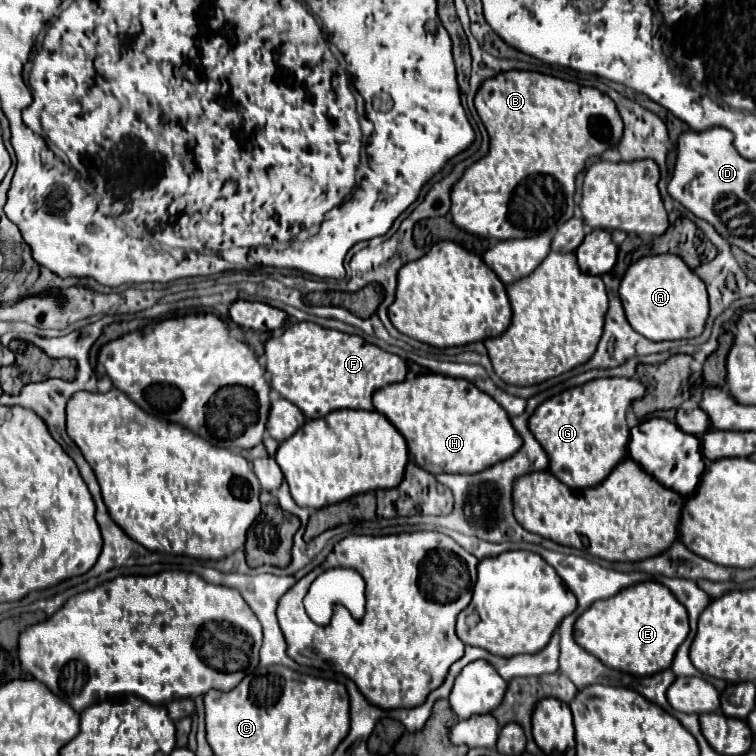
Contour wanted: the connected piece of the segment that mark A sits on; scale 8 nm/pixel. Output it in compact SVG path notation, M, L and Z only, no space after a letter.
M674 254L644 256L634 262L622 278L620 298L630 326L652 342L700 336L708 318L708 294L704 282Z

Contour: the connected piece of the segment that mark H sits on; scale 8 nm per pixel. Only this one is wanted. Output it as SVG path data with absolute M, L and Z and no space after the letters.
M422 374L410 380L404 380L402 384L390 384L386 388L380 388L374 394L374 408L384 414L398 430L404 434L408 442L408 450L420 468L426 472L436 474L476 474L480 470L486 470L502 460L512 458L522 448L522 438L510 424L508 414L496 400L492 400L488 394L480 392L472 382L462 378L448 378L442 374Z

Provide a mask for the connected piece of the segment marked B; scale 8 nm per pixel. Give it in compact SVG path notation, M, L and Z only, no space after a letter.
M512 70L486 80L476 94L476 110L490 136L490 152L464 172L452 188L452 220L458 228L496 240L514 240L540 234L554 234L564 220L574 216L576 176L590 158L616 148L622 136L622 118L614 102L596 88L578 86L542 72Z

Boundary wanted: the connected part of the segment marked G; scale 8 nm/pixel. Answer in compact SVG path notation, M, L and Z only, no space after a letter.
M600 378L586 382L584 386L576 386L570 390L564 390L562 394L546 400L536 408L536 412L530 416L528 426L534 434L534 438L542 444L550 458L550 470L558 480L568 484L570 488L590 488L596 486L608 472L612 472L612 466L620 464L626 454L626 446L630 440L630 428L626 424L626 410L632 404L632 400L638 400L644 396L646 388L632 378Z

